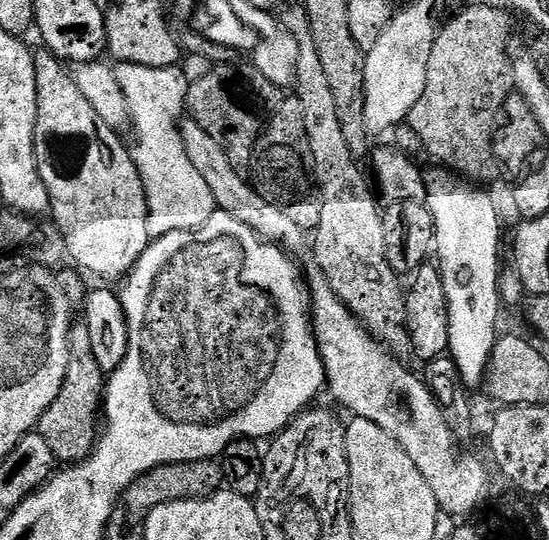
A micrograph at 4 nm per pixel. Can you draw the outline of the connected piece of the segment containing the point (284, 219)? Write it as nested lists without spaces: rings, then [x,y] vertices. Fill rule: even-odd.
[[[184,119],[179,129],[185,154],[189,154],[189,162],[193,162],[193,167],[201,173],[201,178],[205,178],[209,190],[213,190],[216,209],[233,214],[237,222],[245,222],[245,226],[249,226],[249,230],[253,230],[261,239],[274,242],[286,249],[288,253],[295,254],[303,244],[304,228],[297,226],[297,222],[293,222],[282,210],[277,210],[277,206],[265,202],[265,198],[257,194],[250,179],[244,173],[233,170],[229,158],[225,158],[225,150],[221,150],[221,146],[218,146],[217,142],[209,137],[209,134],[206,134],[195,120]]]

